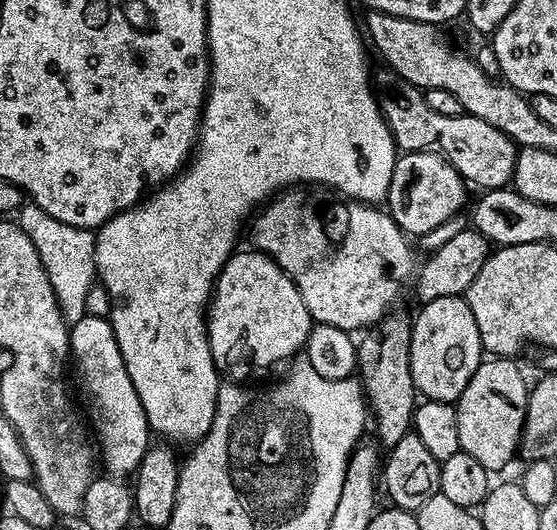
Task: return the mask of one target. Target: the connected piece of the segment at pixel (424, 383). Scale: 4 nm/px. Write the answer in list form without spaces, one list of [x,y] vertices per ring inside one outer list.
[[[444,296],[424,301],[421,313],[412,317],[413,333],[409,347],[411,378],[425,400],[453,404],[463,394],[471,374],[481,365],[483,349],[475,314],[461,296]]]

